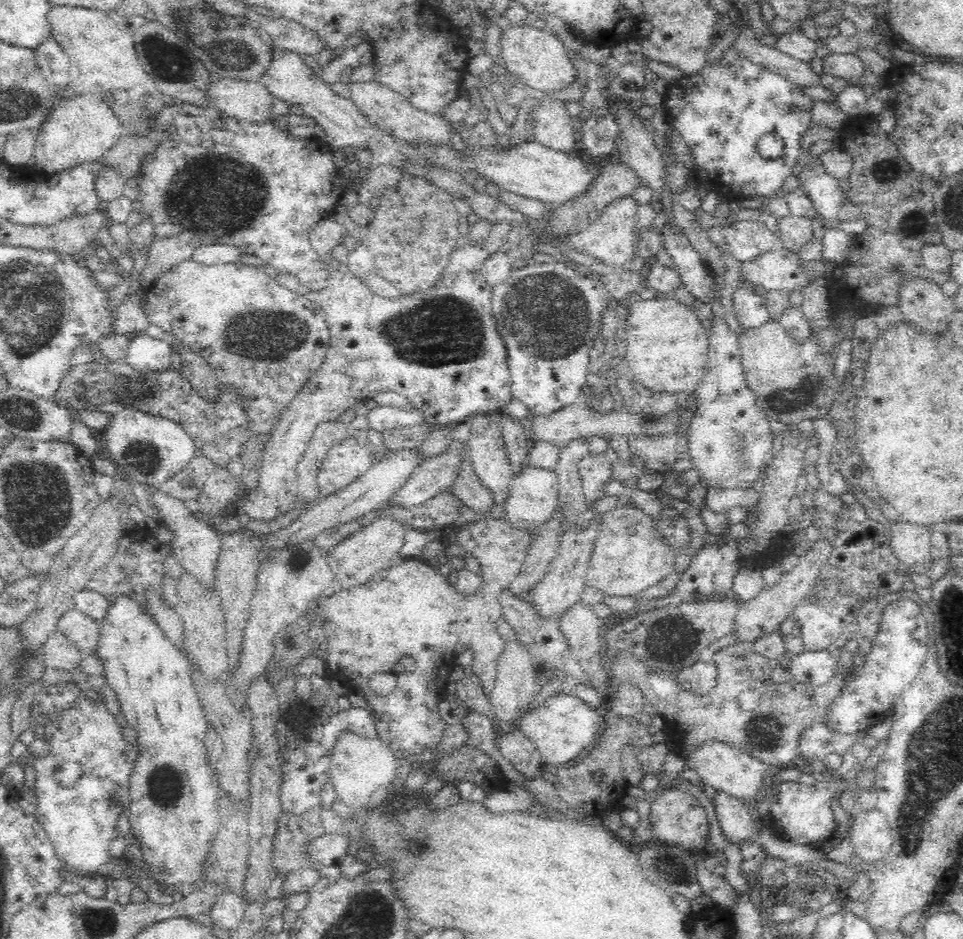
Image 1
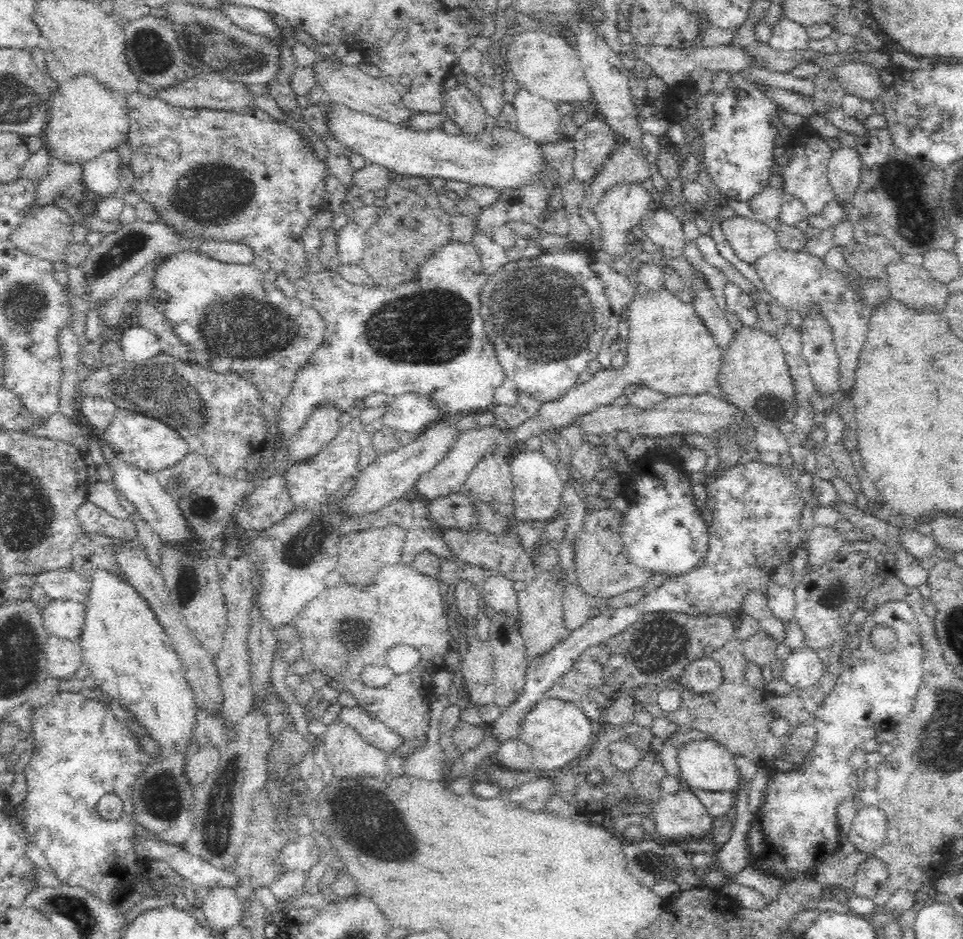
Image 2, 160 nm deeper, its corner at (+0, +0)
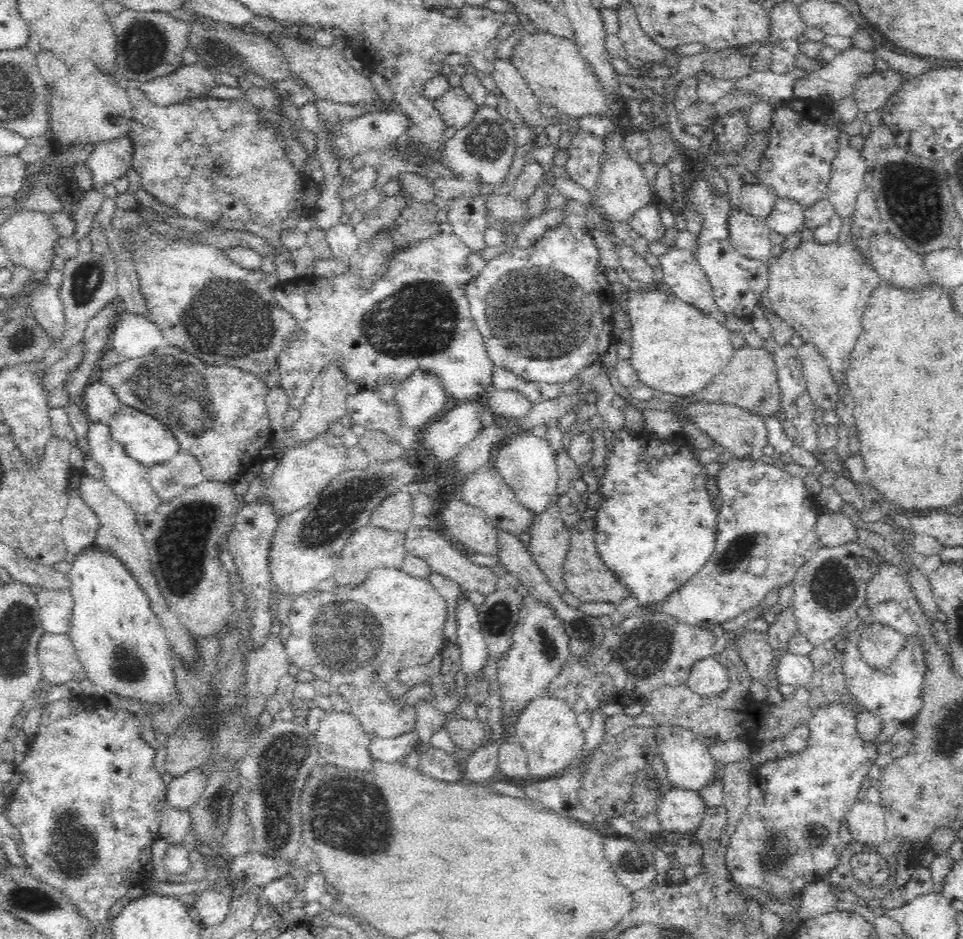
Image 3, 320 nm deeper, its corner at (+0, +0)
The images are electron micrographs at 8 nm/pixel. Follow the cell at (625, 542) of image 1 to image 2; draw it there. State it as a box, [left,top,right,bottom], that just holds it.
[573,508,656,598]

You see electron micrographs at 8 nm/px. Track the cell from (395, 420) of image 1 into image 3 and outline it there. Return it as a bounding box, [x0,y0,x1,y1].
[394,372,448,431]

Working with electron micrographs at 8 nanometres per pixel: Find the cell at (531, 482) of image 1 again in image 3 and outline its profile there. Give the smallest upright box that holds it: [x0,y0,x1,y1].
[493,433,558,516]

